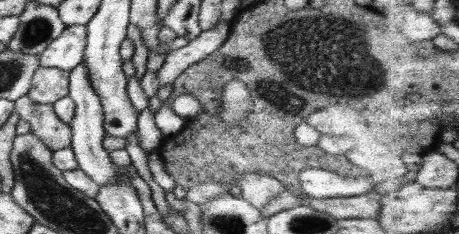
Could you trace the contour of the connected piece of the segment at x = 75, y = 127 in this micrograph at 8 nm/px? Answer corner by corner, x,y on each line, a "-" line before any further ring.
84,61
70,71
68,96
75,103
75,115
70,124
70,147
72,147
74,156
79,164
78,169
85,172
99,187
109,184
109,182
117,182
119,176
124,171
120,170
112,162
109,152
104,148
103,140
107,132
104,130
103,125
104,114
102,114
102,104
100,104
100,97
96,94
94,88
92,88

